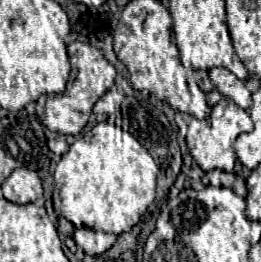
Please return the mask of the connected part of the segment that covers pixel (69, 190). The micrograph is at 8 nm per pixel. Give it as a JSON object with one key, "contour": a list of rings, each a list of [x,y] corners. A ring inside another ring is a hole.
{"contour":[[[96,124],[70,150],[56,166],[55,189],[60,190],[62,216],[75,228],[92,228],[110,234],[130,232],[156,194],[158,166],[148,150],[124,128],[112,124]]]}

